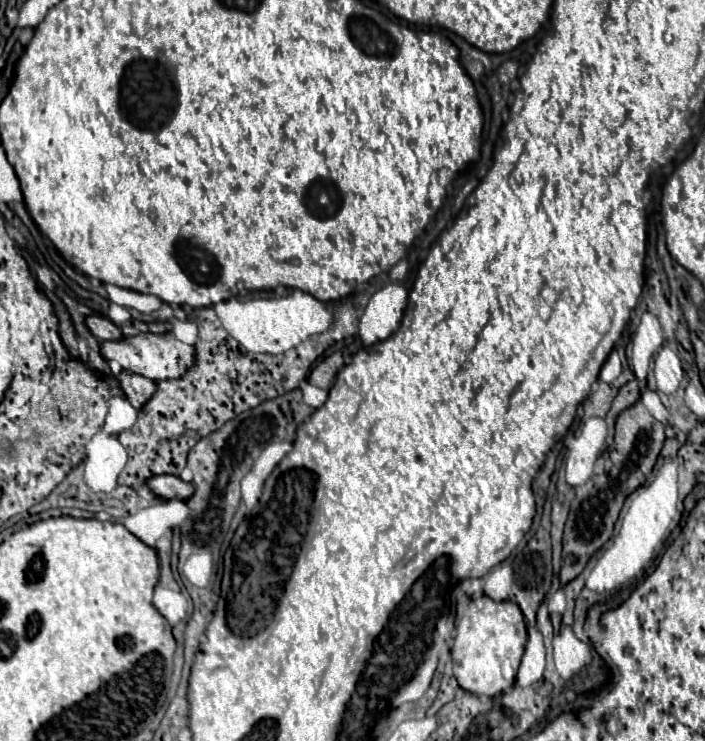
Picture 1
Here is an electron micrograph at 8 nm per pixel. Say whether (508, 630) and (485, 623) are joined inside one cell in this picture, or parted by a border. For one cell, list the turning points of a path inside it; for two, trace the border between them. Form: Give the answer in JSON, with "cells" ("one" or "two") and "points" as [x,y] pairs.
{"cells":"one","points":[[496,623]]}

